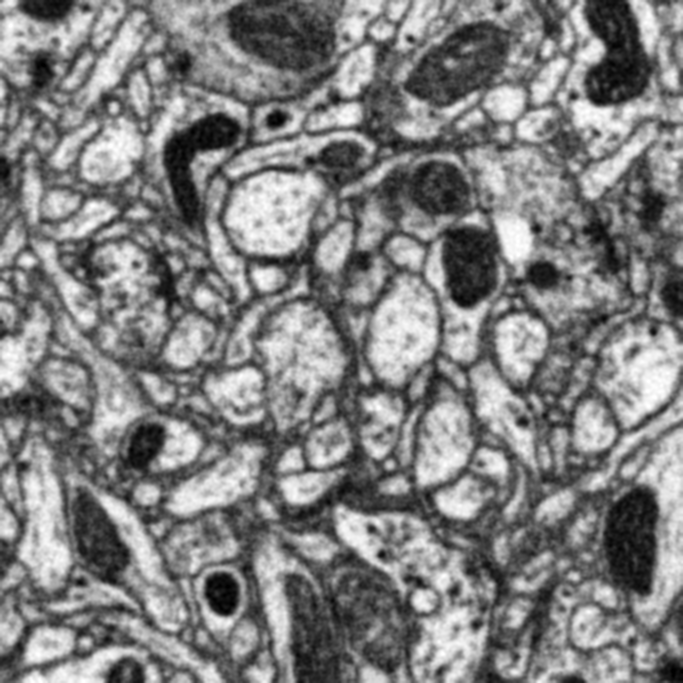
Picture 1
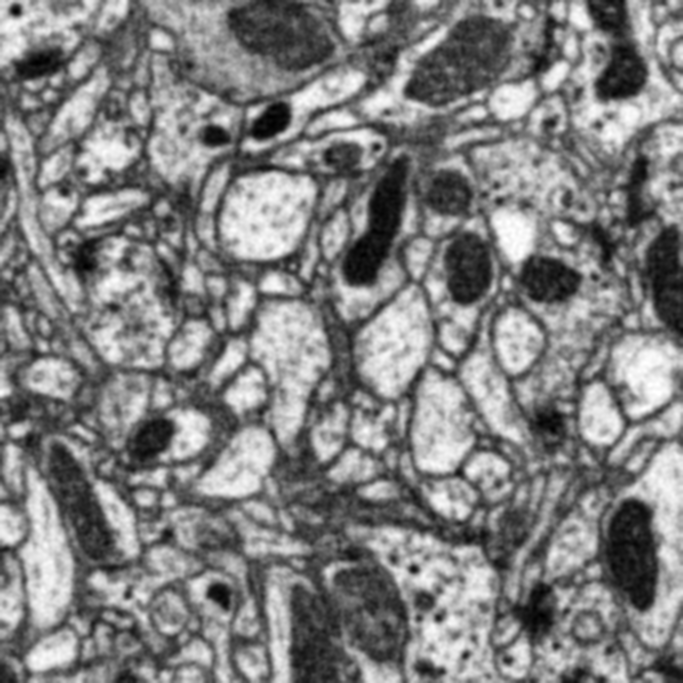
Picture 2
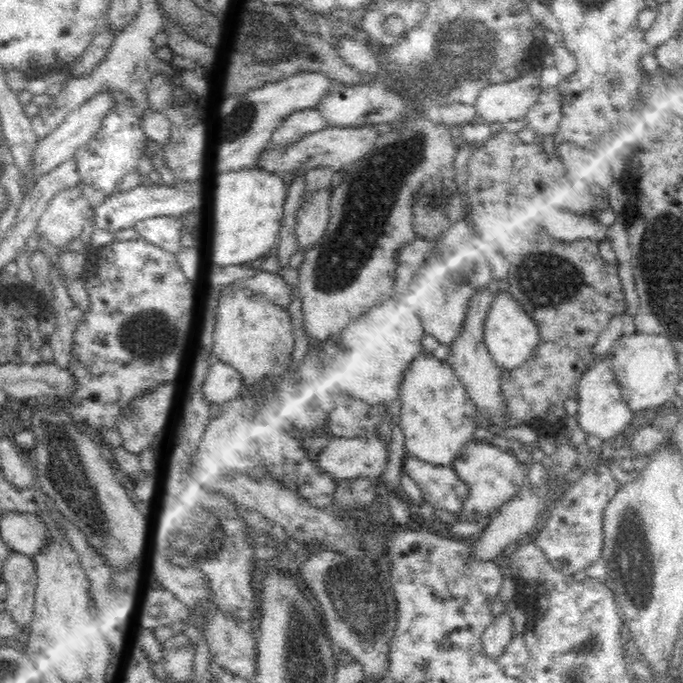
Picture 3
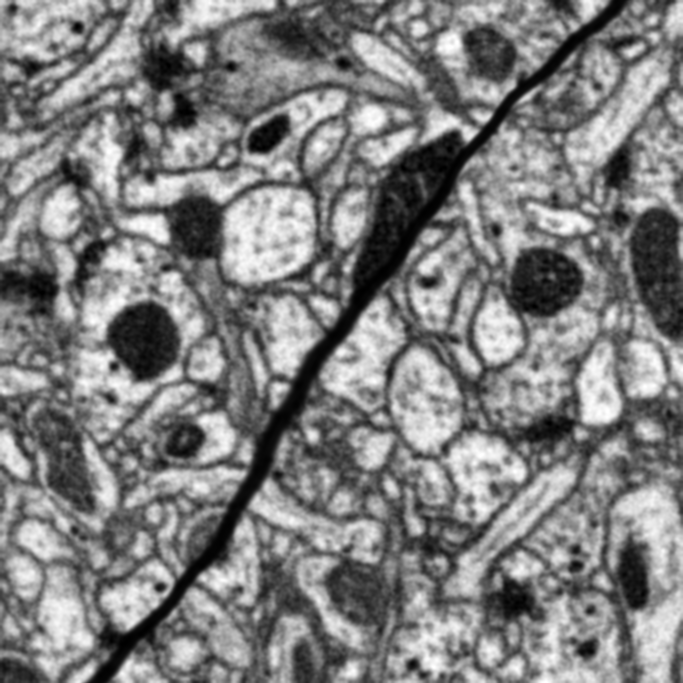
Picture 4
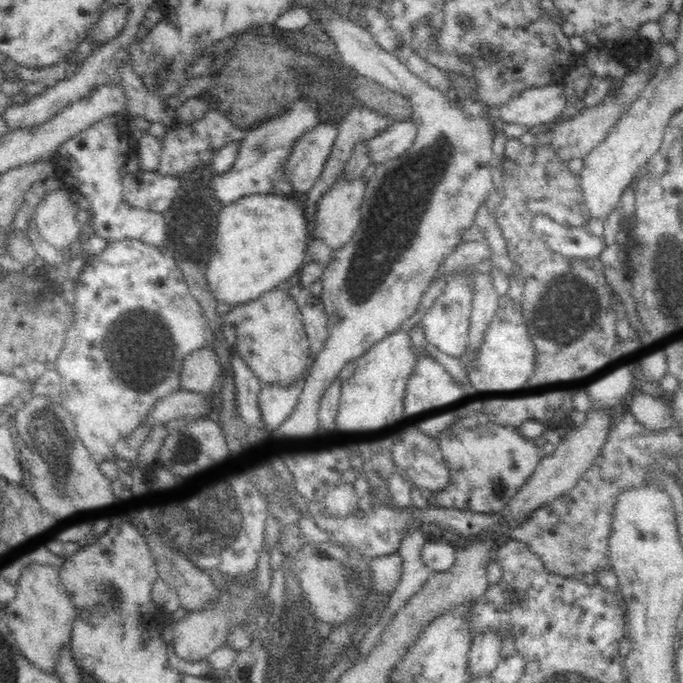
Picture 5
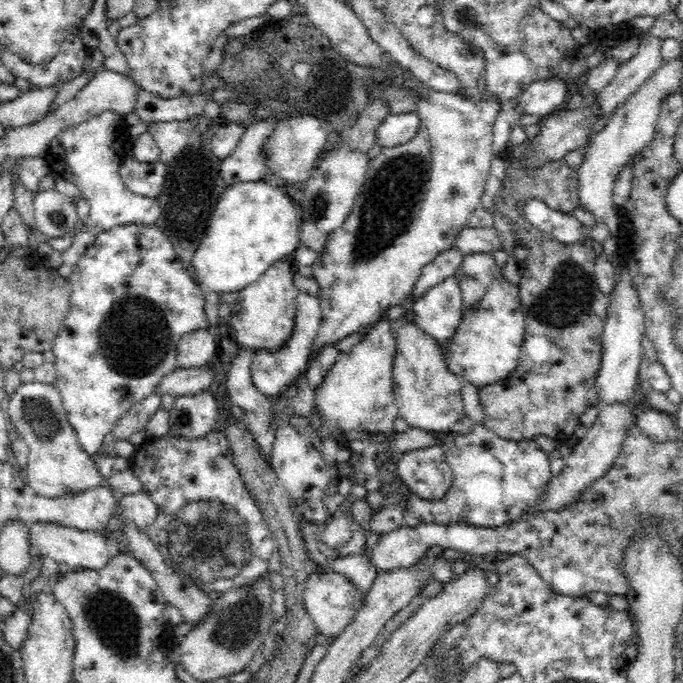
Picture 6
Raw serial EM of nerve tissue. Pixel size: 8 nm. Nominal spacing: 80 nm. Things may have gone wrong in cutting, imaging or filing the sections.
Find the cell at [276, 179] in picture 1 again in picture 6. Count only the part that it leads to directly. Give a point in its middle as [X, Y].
[255, 224]

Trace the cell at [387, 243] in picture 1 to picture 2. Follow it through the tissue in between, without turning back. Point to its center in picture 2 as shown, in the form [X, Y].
[414, 255]

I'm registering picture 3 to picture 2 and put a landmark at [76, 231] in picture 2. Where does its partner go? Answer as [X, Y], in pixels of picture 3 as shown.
[87, 238]

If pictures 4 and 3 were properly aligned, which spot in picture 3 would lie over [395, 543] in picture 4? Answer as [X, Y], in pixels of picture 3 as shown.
[399, 543]

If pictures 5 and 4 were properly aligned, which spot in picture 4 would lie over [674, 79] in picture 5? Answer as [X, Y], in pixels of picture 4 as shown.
[658, 59]

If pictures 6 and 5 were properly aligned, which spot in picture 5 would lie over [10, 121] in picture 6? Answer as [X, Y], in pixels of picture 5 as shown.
[12, 127]

